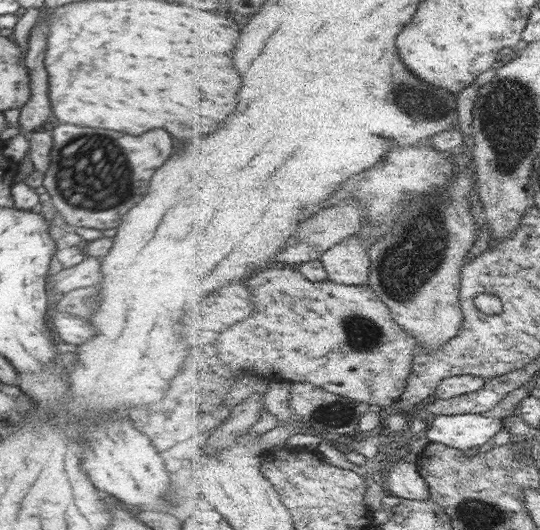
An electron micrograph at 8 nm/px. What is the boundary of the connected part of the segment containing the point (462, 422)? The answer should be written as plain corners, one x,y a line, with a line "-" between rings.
486,414
439,415
429,422
428,437
466,451
491,443
506,421

